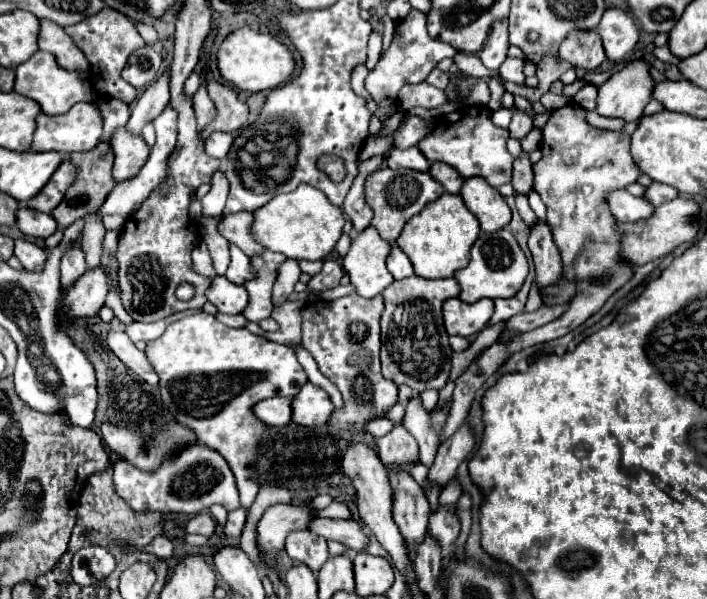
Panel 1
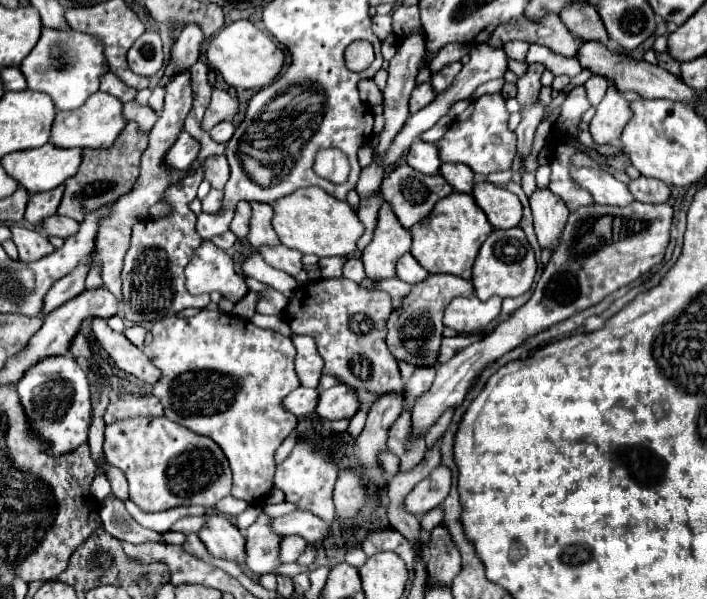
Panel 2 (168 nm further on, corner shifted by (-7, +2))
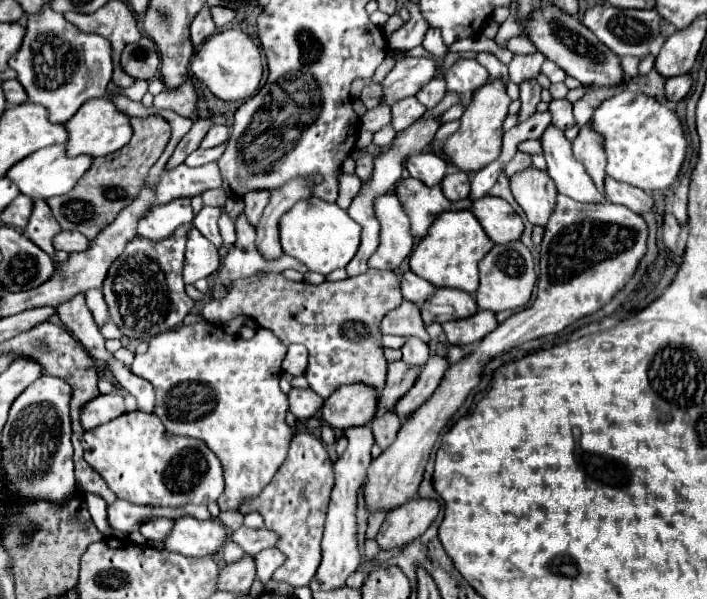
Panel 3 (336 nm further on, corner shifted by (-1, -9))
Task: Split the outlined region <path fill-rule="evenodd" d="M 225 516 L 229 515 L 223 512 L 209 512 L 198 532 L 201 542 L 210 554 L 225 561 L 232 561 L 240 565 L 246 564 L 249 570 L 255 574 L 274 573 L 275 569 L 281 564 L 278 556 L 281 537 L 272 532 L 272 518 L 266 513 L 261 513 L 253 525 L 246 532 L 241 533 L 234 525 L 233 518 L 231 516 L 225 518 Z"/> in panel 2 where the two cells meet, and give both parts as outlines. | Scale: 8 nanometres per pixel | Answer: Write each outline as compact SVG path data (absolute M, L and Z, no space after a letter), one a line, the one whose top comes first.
M211 511L206 515L198 536L213 557L236 564L244 564L244 533L236 528L233 518L223 512Z
M261 513L244 532L244 564L255 574L274 573L281 564L278 556L281 537L272 532L271 520L266 513Z

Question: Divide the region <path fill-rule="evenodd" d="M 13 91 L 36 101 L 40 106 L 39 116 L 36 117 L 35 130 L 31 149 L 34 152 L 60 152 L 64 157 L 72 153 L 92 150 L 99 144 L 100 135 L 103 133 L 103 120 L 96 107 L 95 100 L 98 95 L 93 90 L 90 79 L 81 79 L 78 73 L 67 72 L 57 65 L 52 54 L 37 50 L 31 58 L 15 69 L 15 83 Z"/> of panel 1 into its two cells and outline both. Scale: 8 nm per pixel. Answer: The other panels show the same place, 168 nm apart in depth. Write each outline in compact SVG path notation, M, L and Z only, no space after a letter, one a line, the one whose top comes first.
M39 49L27 62L19 64L15 69L13 91L36 101L40 106L41 113L49 116L65 114L77 103L95 103L98 98L90 79L81 79L78 73L61 69L52 54Z
M77 103L65 114L49 116L39 113L35 121L35 130L31 149L34 152L60 152L64 157L72 153L92 150L99 144L103 133L103 120L95 103Z

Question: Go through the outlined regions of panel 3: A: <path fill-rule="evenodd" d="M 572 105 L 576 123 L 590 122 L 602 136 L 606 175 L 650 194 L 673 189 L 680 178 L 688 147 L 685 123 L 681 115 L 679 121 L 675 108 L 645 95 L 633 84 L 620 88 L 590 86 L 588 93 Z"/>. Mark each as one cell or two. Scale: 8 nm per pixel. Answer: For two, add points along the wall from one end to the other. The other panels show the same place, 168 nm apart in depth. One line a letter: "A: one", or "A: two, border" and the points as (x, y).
A: two, border (627, 85), (622, 90), (616, 91), (604, 99), (593, 110), (590, 121)

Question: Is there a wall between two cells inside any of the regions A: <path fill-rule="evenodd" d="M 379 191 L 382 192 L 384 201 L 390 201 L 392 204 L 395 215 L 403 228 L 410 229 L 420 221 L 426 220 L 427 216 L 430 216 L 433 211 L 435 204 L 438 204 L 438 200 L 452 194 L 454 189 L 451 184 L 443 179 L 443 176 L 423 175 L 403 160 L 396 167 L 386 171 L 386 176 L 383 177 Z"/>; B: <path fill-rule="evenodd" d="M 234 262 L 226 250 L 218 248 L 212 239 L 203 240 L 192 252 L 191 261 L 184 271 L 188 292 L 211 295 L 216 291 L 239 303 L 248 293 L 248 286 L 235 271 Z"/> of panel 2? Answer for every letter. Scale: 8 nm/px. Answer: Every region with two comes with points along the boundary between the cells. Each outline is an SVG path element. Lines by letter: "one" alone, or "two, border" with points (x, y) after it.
A: one
B: one

